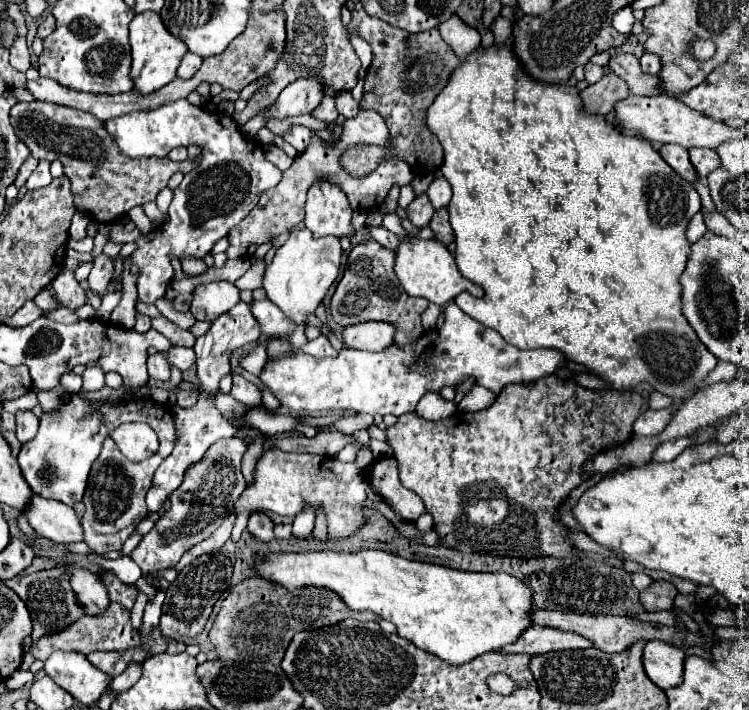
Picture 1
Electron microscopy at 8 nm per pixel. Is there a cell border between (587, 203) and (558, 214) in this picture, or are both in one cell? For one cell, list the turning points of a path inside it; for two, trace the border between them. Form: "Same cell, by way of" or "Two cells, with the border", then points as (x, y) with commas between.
Same cell, by way of (583, 198), (570, 214)

